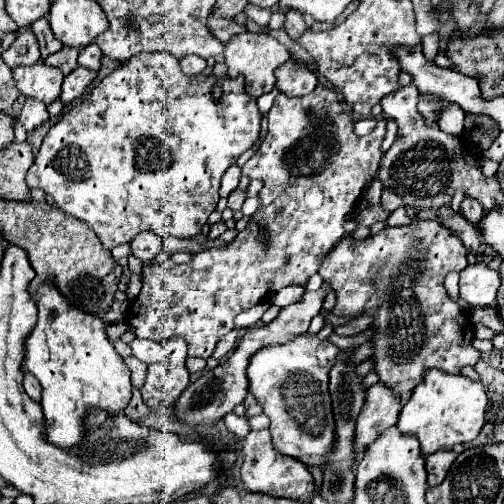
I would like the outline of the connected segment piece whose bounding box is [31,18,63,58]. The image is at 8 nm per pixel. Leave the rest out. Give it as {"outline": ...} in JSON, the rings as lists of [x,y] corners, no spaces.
{"outline":[[[39,18],[35,20],[35,24],[31,26],[37,40],[39,40],[39,48],[41,48],[41,58],[47,58],[49,54],[55,54],[63,48],[63,44],[53,36],[51,28],[49,28],[49,20],[47,18]]]}

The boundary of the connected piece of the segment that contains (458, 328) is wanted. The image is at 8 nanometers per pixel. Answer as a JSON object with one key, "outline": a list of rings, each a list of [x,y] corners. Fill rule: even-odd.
{"outline":[[[417,220],[407,226],[387,226],[379,234],[365,238],[357,254],[353,254],[353,238],[349,236],[343,236],[343,240],[339,240],[339,244],[331,250],[333,252],[327,254],[327,260],[323,260],[319,274],[325,282],[329,282],[329,286],[335,288],[337,306],[333,314],[375,318],[373,328],[377,328],[377,336],[373,338],[375,354],[371,360],[375,362],[375,372],[379,374],[381,382],[389,384],[403,402],[409,400],[413,388],[423,380],[427,370],[437,368],[447,374],[459,374],[463,366],[473,366],[479,360],[481,354],[471,346],[473,332],[469,320],[459,304],[447,296],[443,286],[449,272],[461,272],[467,266],[467,250],[449,228],[437,220]]]}

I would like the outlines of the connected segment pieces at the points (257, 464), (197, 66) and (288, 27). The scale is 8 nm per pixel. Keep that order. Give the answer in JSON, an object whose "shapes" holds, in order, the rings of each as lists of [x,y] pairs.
{"shapes":[[[[269,430],[249,432],[249,436],[239,440],[239,450],[243,454],[243,466],[241,466],[241,478],[243,488],[251,492],[267,492],[271,496],[283,496],[293,500],[307,500],[315,492],[313,476],[307,470],[307,466],[301,460],[295,460],[291,456],[285,456],[277,452],[271,444]]],[[[187,56],[181,60],[181,70],[187,72],[187,76],[195,76],[195,74],[201,74],[203,68],[207,66],[207,62],[199,56]]],[[[291,10],[291,12],[287,14],[287,20],[285,20],[285,32],[287,32],[293,40],[297,40],[305,30],[307,30],[307,24],[305,24],[303,16],[301,16],[297,10]]]]}

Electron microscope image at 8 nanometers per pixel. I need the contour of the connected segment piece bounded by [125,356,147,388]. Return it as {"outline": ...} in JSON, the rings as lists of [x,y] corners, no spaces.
{"outline":[[[133,356],[125,360],[125,364],[129,366],[131,370],[131,380],[133,380],[133,388],[141,388],[143,382],[145,382],[145,372],[147,372],[147,366],[141,364],[141,360],[135,360]]]}

